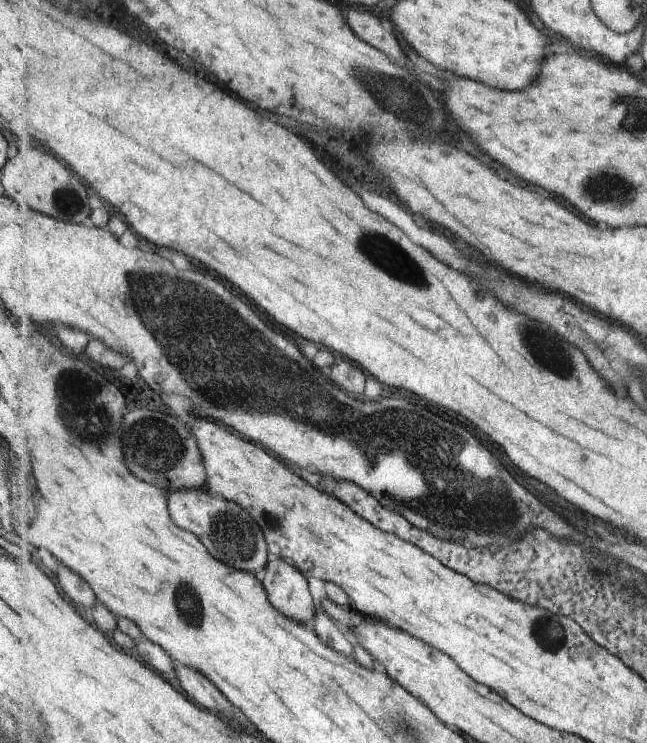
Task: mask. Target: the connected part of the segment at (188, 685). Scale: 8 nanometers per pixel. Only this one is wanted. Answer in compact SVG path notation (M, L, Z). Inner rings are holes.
M183 663L176 664L176 678L182 689L189 694L189 698L195 698L203 708L215 710L215 712L225 712L233 718L233 704L227 696L223 696L221 690L217 690L217 686L207 680L203 674L199 674L199 670L185 666Z

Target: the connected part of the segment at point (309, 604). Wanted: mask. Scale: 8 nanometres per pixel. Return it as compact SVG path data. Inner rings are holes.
M283 558L271 560L266 569L264 585L270 601L289 618L305 623L313 629L317 602L313 602L304 572L291 566Z

